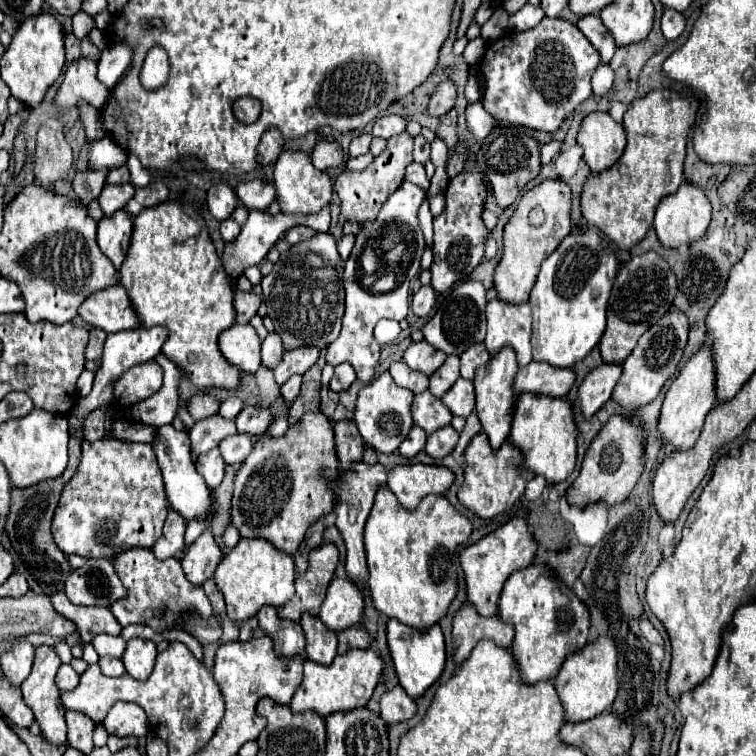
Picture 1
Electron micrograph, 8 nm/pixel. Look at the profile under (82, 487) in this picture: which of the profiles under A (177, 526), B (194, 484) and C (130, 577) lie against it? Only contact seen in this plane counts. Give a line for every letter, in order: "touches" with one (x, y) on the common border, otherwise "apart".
A: touches (162, 528)
B: touches (161, 474)
C: touches (129, 548)

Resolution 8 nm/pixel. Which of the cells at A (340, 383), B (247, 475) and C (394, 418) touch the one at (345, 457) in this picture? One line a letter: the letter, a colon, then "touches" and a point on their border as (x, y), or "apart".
A: apart
B: touches (334, 445)
C: touches (359, 433)

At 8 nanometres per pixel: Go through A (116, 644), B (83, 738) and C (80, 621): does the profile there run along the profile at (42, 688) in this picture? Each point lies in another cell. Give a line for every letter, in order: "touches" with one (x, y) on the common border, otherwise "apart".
A: apart
B: touches (66, 726)
C: apart

